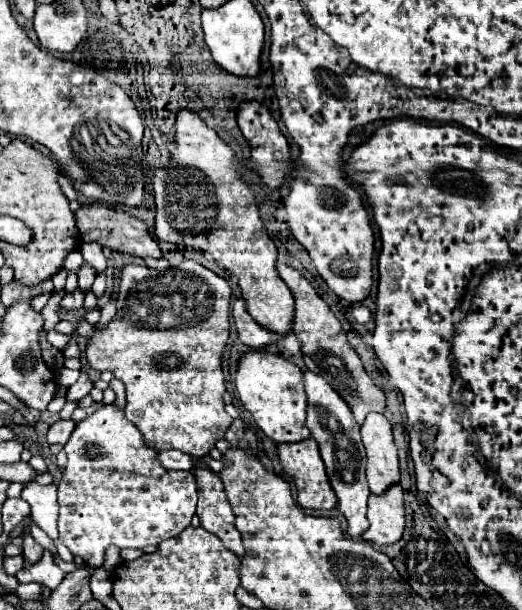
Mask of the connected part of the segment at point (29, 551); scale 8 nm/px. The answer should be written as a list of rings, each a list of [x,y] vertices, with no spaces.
[[[29,533],[23,537],[23,549],[25,549],[25,551],[23,551],[23,555],[25,555],[25,559],[27,559],[29,563],[39,561],[39,557],[43,555],[43,547],[41,547],[41,545],[37,545]]]

